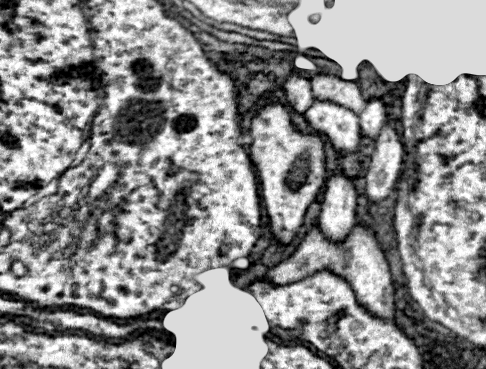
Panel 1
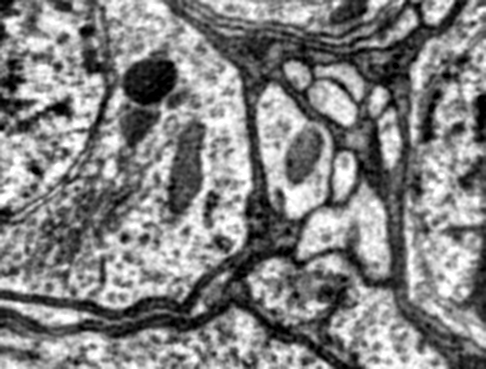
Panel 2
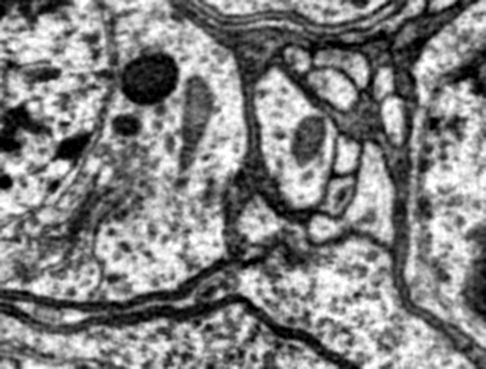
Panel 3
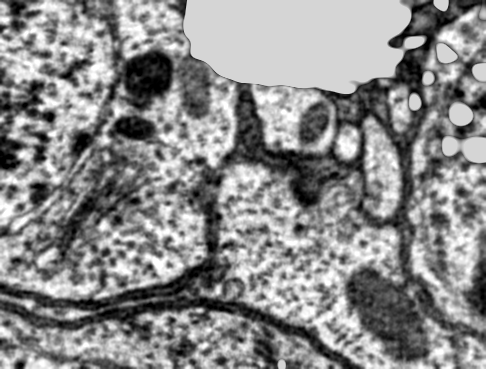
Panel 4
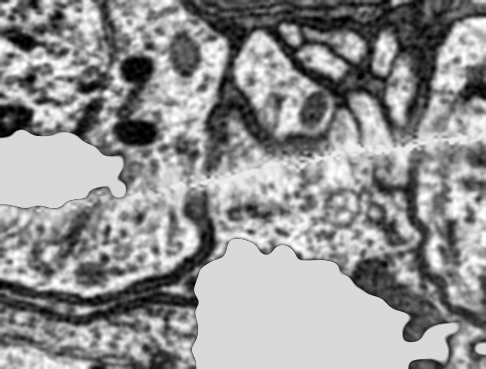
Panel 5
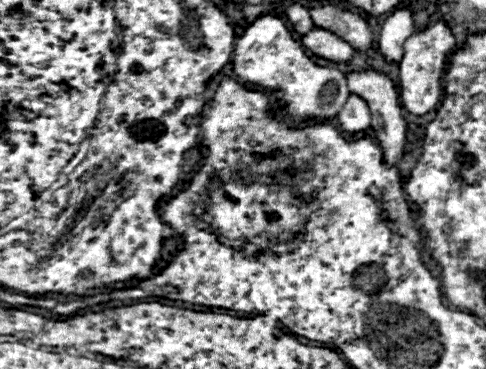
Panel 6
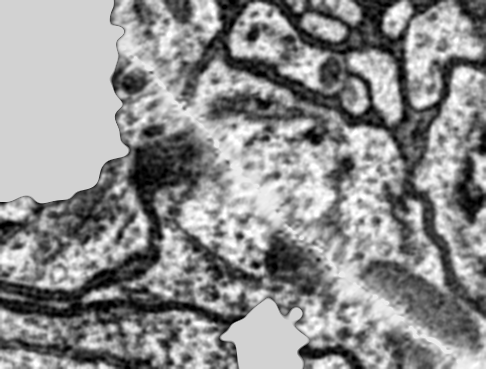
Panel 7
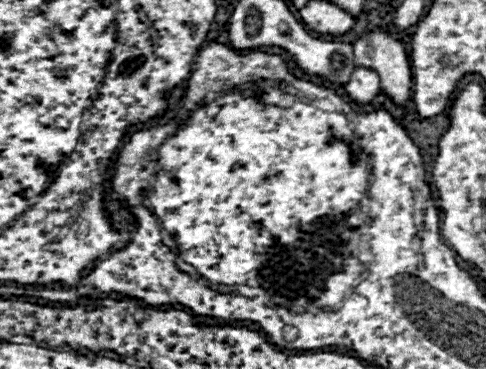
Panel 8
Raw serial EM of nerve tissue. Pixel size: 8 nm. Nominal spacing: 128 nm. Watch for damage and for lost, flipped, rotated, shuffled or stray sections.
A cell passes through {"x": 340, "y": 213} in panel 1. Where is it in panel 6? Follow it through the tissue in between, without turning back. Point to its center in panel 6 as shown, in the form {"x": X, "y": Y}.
{"x": 355, "y": 117}

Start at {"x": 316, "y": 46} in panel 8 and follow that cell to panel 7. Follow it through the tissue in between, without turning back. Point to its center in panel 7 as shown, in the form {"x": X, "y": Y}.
{"x": 261, "y": 34}

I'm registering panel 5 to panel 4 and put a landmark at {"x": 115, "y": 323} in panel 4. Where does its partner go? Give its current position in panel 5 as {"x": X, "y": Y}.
{"x": 123, "y": 321}

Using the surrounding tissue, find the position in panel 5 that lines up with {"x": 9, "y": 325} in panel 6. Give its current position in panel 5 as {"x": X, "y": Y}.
{"x": 17, "y": 323}

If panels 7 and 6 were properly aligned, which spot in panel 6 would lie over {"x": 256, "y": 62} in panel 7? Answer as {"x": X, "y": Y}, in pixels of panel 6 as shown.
{"x": 260, "y": 66}

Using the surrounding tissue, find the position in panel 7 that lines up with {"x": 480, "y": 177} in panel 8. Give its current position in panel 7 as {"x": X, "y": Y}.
{"x": 476, "y": 173}

